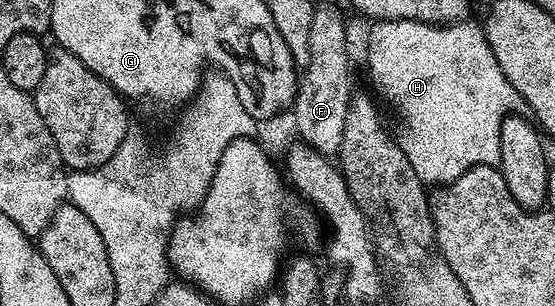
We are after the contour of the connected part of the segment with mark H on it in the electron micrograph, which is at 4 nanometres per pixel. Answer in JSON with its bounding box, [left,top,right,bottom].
[366,20,523,188]

